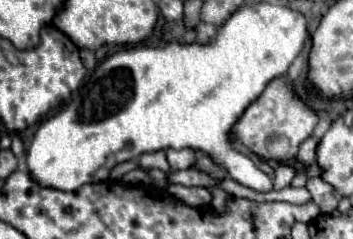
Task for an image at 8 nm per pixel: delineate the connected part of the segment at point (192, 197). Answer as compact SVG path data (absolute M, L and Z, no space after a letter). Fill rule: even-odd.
M170 185L168 193L180 199L190 207L208 207L212 203L212 193L208 187L184 187L184 185Z

